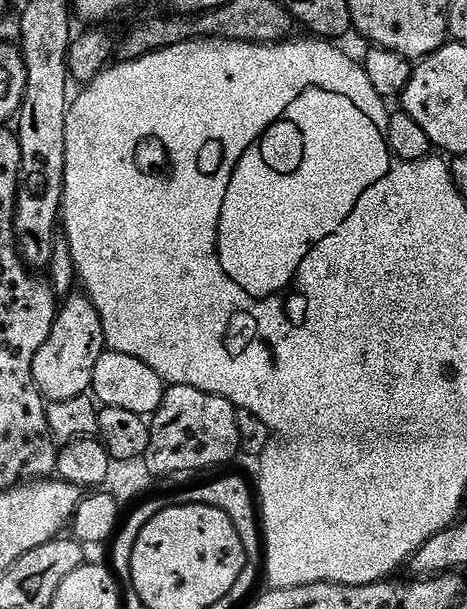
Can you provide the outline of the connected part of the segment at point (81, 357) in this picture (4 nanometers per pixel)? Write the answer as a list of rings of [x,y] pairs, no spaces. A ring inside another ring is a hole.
[[[78,294],[69,296],[64,303],[62,300],[45,345],[41,345],[41,349],[37,349],[37,357],[33,357],[33,381],[47,403],[69,401],[78,395],[88,394],[93,369],[97,369],[97,361],[105,350],[101,317],[86,294]]]

